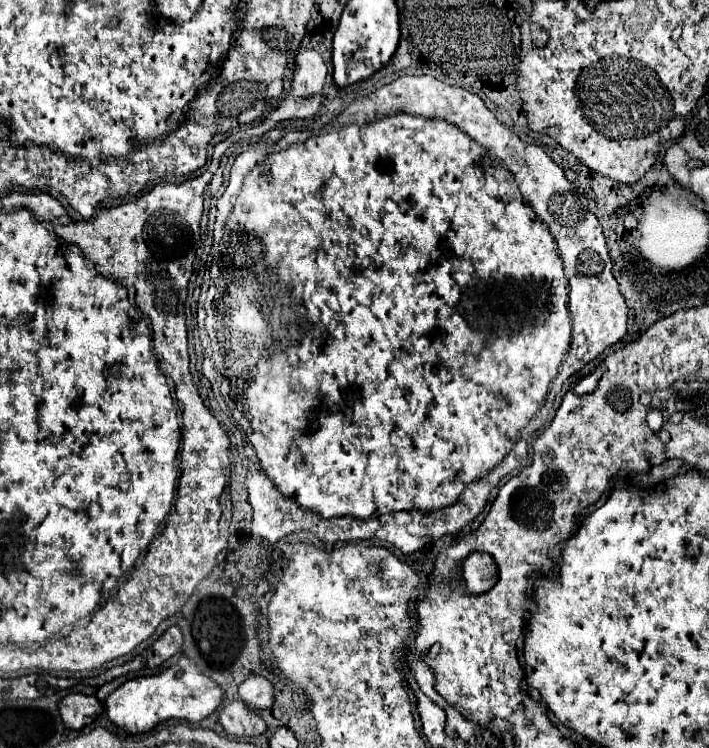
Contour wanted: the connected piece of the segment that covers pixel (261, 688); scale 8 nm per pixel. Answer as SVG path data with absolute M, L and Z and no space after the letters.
M251 675L247 677L239 689L237 689L239 699L251 707L251 709L269 709L273 705L273 687L271 683L261 677L261 675Z

